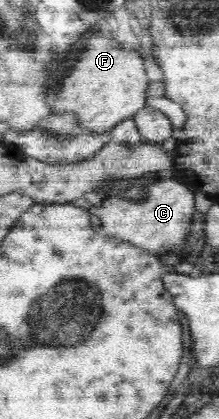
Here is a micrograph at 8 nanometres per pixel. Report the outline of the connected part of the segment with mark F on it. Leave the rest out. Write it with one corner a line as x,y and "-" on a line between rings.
94,33
86,41
86,49
54,95
53,112
76,113
81,129
88,133
110,132
118,122
134,117
146,106
146,90
149,87
144,61
136,53
125,51
118,42

